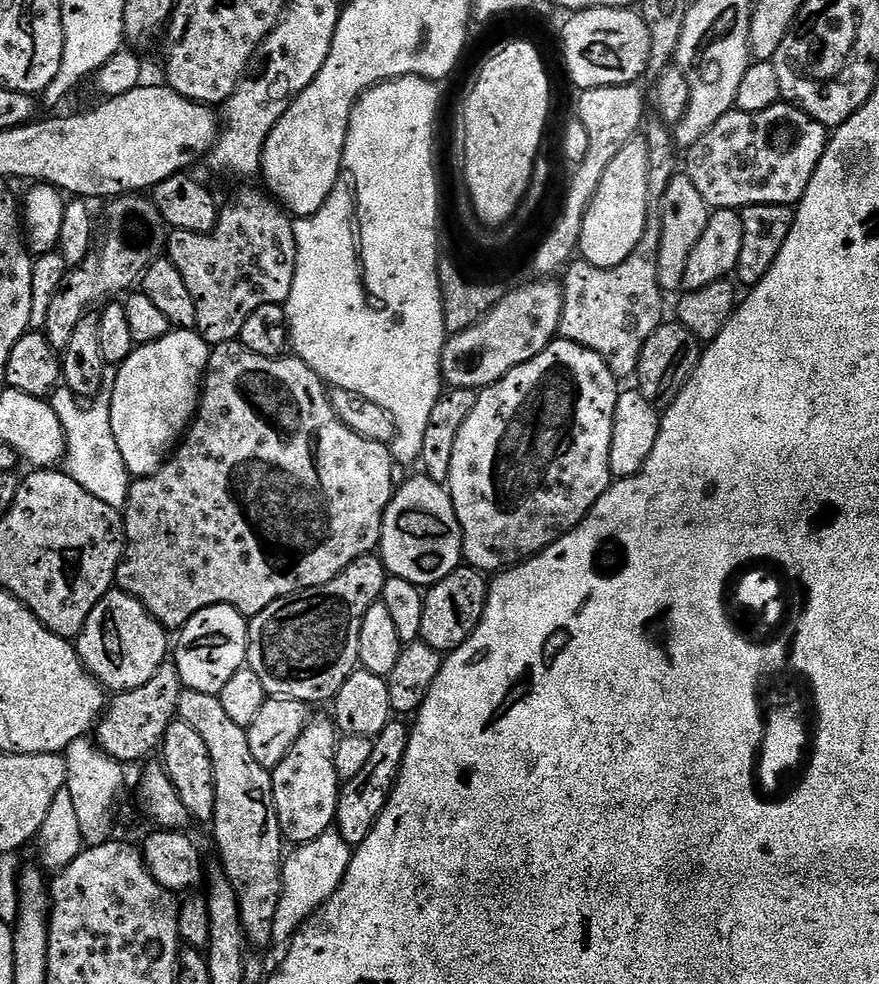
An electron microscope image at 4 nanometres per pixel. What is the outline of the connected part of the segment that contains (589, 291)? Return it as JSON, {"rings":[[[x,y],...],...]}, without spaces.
{"rings":[[[659,118],[649,119],[643,125],[642,138],[646,142],[646,158],[650,158],[650,166],[646,230],[642,230],[638,246],[634,246],[626,262],[613,268],[596,268],[584,259],[576,258],[562,272],[564,301],[559,335],[578,346],[586,346],[586,350],[594,350],[618,378],[635,377],[646,338],[650,338],[665,319],[666,296],[660,291],[658,282],[658,246],[662,244],[660,199],[666,194],[666,186],[670,186],[670,178],[677,175],[678,145],[673,129]]]}

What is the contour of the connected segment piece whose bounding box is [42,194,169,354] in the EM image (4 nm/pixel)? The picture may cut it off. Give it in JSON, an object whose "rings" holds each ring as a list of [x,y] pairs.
{"rings":[[[125,194],[109,199],[107,204],[98,247],[78,268],[64,275],[62,286],[58,294],[54,294],[54,302],[50,302],[50,310],[46,314],[46,326],[42,330],[44,337],[52,349],[61,354],[70,343],[74,326],[78,326],[78,322],[82,322],[82,318],[95,309],[92,308],[95,304],[103,305],[109,298],[120,298],[131,293],[143,281],[145,270],[166,252],[169,229],[151,198],[144,194]]]}

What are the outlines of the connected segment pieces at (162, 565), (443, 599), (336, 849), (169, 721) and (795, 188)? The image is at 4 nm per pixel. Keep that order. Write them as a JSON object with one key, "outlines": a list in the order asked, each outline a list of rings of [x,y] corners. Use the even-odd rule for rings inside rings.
{"outlines":[[[[239,342],[215,345],[208,354],[208,370],[196,419],[192,421],[175,451],[153,476],[141,476],[132,481],[128,501],[122,510],[126,543],[124,556],[116,567],[115,587],[142,602],[144,609],[165,630],[179,630],[187,620],[194,618],[194,614],[198,614],[198,610],[206,610],[206,606],[232,604],[245,618],[254,617],[266,610],[270,602],[278,602],[278,598],[304,592],[307,588],[322,586],[342,574],[342,570],[346,570],[346,566],[354,563],[359,556],[375,553],[380,543],[384,515],[394,491],[392,453],[389,445],[370,442],[346,427],[338,414],[334,414],[328,393],[329,389],[319,374],[295,355],[288,354],[275,360],[262,358],[262,354],[254,354]]],[[[461,566],[454,569],[446,578],[431,585],[424,592],[422,606],[422,630],[420,639],[435,652],[447,654],[456,648],[463,648],[464,643],[474,634],[478,622],[482,622],[488,605],[488,585],[485,573],[475,568]]],[[[335,827],[328,828],[326,834],[318,834],[314,842],[297,844],[285,855],[283,862],[284,889],[278,902],[276,921],[272,931],[273,941],[291,941],[296,929],[303,926],[305,920],[315,914],[316,909],[323,906],[342,886],[342,878],[346,878],[346,870],[352,861],[353,845],[348,844]]],[[[165,662],[158,670],[158,674],[154,674],[150,682],[146,682],[146,686],[138,686],[129,692],[113,695],[94,729],[94,740],[99,745],[100,751],[112,759],[119,760],[124,766],[130,766],[135,760],[147,761],[149,759],[147,756],[155,748],[157,751],[163,745],[166,730],[170,730],[170,726],[178,719],[178,698],[184,690],[176,663]]],[[[781,102],[770,106],[761,112],[741,112],[733,110],[726,113],[694,146],[687,149],[688,168],[686,175],[690,182],[694,182],[694,187],[698,189],[698,194],[706,198],[709,209],[734,208],[743,210],[750,206],[762,206],[763,204],[787,204],[795,206],[806,194],[806,186],[810,186],[810,178],[814,178],[814,170],[818,170],[818,162],[822,162],[822,154],[828,149],[830,139],[829,129],[819,124],[817,120],[800,111],[795,104]],[[783,120],[788,120],[790,127],[796,131],[796,137],[789,144],[779,144],[776,140],[771,140],[772,127],[780,124]]]]}

